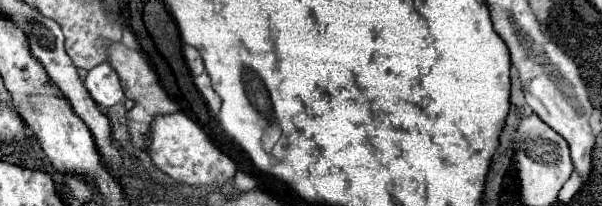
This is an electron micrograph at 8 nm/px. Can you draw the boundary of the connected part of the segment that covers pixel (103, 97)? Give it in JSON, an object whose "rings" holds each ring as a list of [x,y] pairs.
{"rings":[[[102,63],[102,65],[96,65],[94,69],[90,69],[84,85],[86,85],[90,97],[100,107],[112,107],[112,105],[120,103],[124,97],[124,91],[120,87],[120,79],[108,63]]]}

